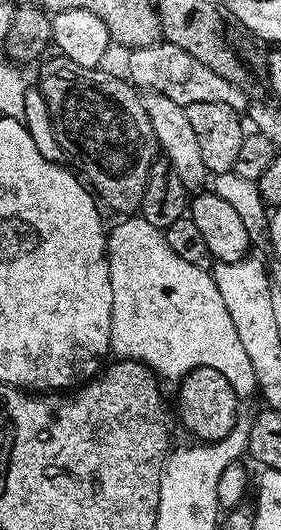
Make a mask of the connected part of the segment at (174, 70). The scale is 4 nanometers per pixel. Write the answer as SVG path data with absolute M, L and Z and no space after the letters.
M159 41L153 43L151 47L133 48L132 53L127 55L130 55L126 59L127 73L125 74L127 76L135 75L143 83L143 88L162 93L165 97L170 97L172 101L178 102L182 107L186 108L189 103L196 101L220 101L239 113L247 110L247 92L243 88L224 81L224 77L212 73L208 65L202 65L200 61L196 61L196 57L184 53L184 49L176 45Z

